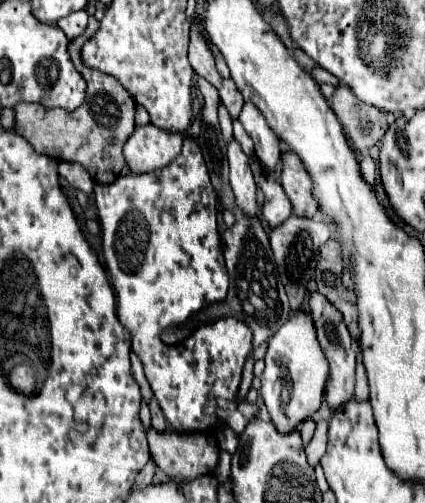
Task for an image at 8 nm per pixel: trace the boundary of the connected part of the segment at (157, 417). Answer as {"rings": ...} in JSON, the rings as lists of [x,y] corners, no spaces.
{"rings":[[[152,397],[152,399],[150,399],[150,411],[152,411],[152,425],[154,425],[154,427],[158,427],[158,429],[166,429],[168,425],[166,425],[164,413],[162,413],[162,409],[160,409],[158,401],[156,401],[156,397]]]}

